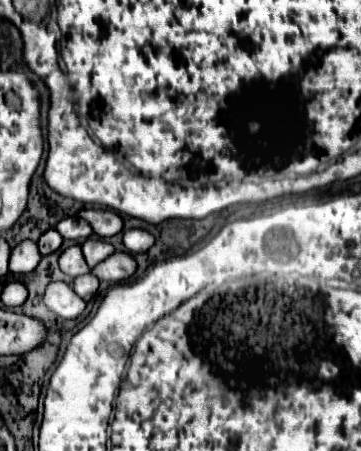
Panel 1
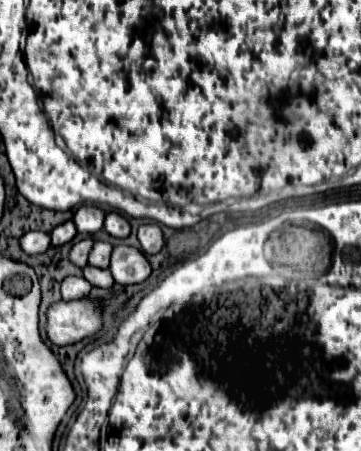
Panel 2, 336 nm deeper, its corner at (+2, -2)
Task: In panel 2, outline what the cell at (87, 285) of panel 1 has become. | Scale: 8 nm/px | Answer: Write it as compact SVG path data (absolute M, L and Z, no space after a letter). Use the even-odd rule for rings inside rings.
M84 266L84 278L92 284L92 286L98 286L98 288L112 288L114 284L114 278L108 270L102 270L102 268L94 268L94 266Z

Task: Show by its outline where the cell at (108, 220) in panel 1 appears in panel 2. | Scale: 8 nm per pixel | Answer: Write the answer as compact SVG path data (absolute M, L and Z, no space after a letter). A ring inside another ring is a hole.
M108 212L106 214L106 220L104 220L104 230L110 234L110 236L116 236L116 238L128 238L130 234L130 224L128 220L118 214L118 212Z

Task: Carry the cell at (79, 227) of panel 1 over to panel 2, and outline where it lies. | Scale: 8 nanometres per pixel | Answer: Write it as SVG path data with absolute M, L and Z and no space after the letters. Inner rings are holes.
M80 206L72 220L80 234L94 234L104 224L104 210L100 210L98 206Z

